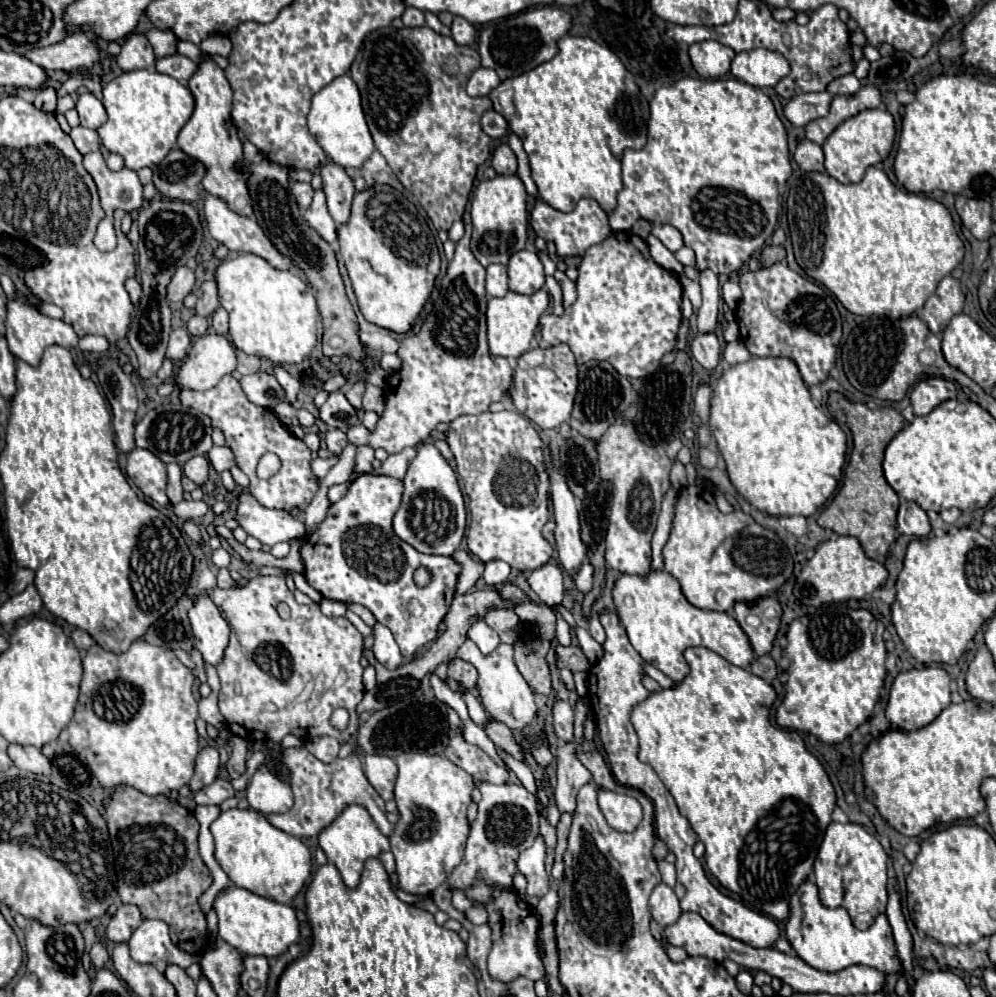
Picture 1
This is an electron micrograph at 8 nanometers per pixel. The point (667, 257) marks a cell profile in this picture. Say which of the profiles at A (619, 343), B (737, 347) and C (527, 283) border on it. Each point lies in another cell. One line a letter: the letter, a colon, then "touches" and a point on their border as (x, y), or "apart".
A: touches (654, 259)
B: apart
C: apart

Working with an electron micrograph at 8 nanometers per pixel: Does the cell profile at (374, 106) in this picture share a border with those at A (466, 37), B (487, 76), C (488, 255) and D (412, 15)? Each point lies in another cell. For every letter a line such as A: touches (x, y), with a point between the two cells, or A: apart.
A: touches (460, 46)
B: touches (466, 85)
C: touches (473, 188)
D: touches (414, 27)

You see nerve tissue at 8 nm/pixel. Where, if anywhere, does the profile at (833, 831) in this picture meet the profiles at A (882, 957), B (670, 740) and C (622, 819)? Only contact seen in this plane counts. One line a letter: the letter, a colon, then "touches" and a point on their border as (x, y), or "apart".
A: touches (841, 907)
B: touches (818, 849)
C: apart

